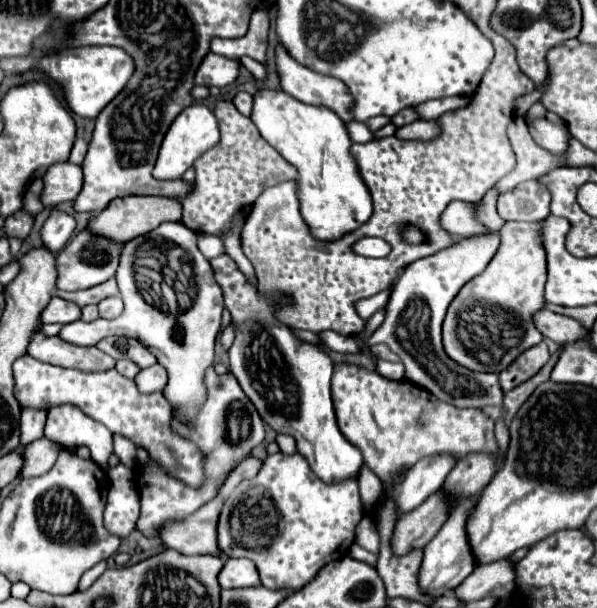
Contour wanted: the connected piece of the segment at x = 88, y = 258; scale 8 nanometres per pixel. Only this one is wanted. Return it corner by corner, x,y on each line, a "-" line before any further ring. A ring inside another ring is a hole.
78,232
64,250
58,252
58,282
60,290
84,290
96,284
106,282
116,274
118,258
120,258
120,244
112,244
100,236
92,236
90,232

